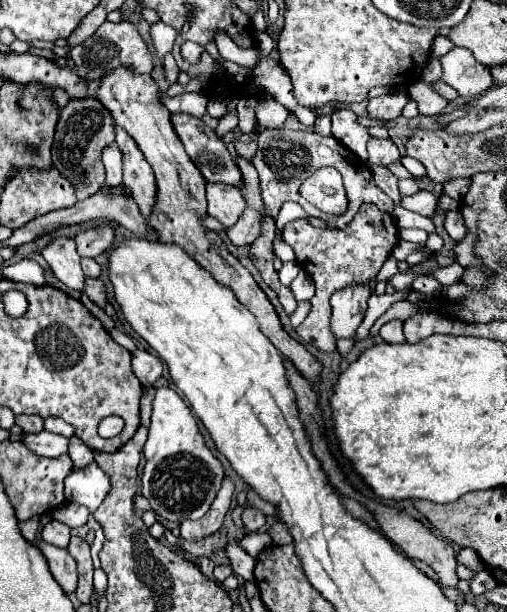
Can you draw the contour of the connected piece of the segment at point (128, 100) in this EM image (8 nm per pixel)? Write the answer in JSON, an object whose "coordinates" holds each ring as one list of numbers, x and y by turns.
{"coordinates":[[120,66,120,68,114,68,114,70,110,70,110,72,106,72,106,76,102,76,100,78,100,88,98,88,98,92,96,92,96,98,108,108,108,112,114,116,114,122,116,124,120,124,134,140,136,140,136,144,138,144,138,148,142,150,142,154,146,156,146,160,148,160,148,164,152,166,152,170,154,170,154,174,156,174,156,186,158,186,158,194,156,194,156,204,154,204,154,210,152,210,152,214,150,214,150,218,148,218,148,222,150,222,150,226,160,234,160,240,162,242,172,242,172,244,178,244,178,246,182,246,198,264,202,264,202,268,206,268,220,284,226,284,226,286,230,286,232,290,234,290,234,294,238,294,238,300,254,314,254,318,258,320,258,324,260,324,260,330,272,340,272,344,302,372,302,376,306,376,308,380,316,380,316,376,318,376,318,372,322,370,322,364,318,364,316,360,314,360,314,356,302,346,302,344,298,344,296,340,292,340,286,332,284,332,284,328,282,328,282,324,280,324,280,320,278,320,278,316,276,316,276,312,274,312,274,306,268,302,268,298,266,298,266,294,260,290,260,286,254,282,254,278,252,278,252,274,228,252,228,248,226,248,226,244,224,244,224,240,214,232,214,230,210,230,210,228,206,228,204,224,202,224,202,220,208,216,208,212,206,212,206,190,204,190,204,184,206,184,206,180,204,180,204,176,198,172,198,168,194,168,194,164,192,164,192,160,186,156,186,152,184,152,184,148,182,148,182,142,178,140,178,134,174,132,174,126,172,126,172,122,170,122,170,112,168,112,168,108,160,102,160,90,158,90,158,86,156,86,156,82,148,76,148,74,136,74,132,68,128,68,128,66]]}

